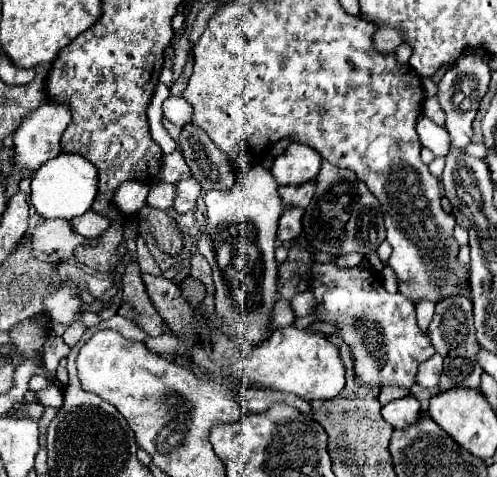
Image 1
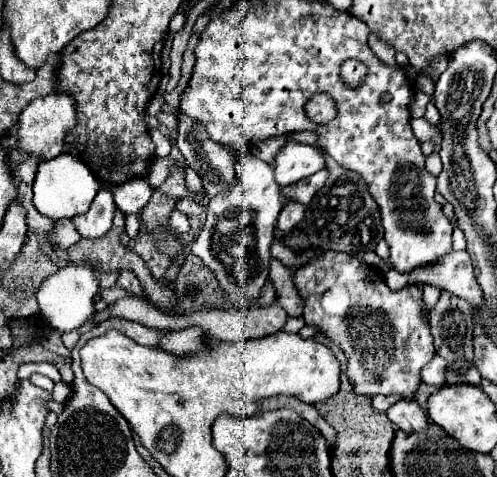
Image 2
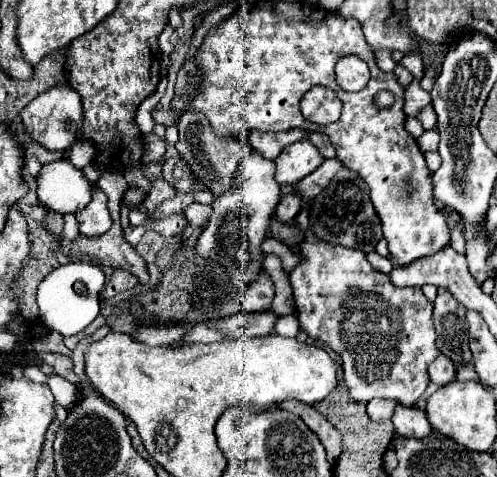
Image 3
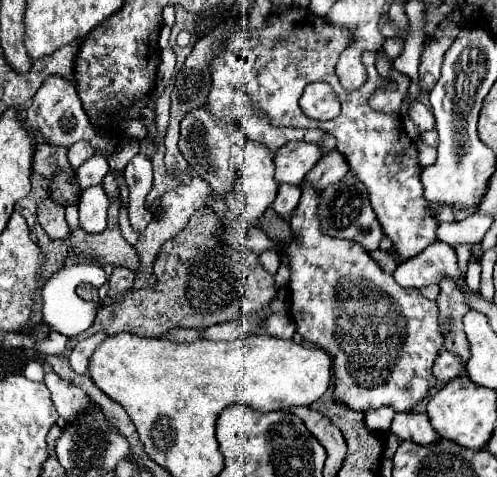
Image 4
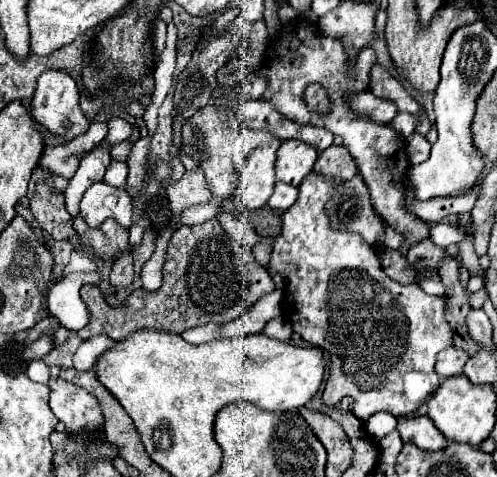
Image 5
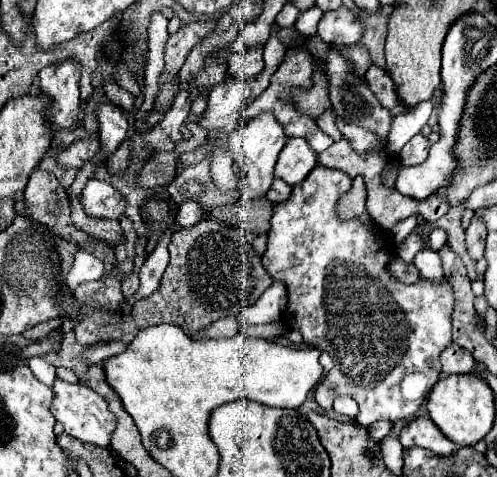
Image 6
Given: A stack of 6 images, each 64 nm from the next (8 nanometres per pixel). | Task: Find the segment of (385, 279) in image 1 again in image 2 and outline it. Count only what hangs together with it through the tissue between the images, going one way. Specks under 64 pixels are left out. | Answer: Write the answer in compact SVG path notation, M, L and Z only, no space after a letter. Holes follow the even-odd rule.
M384 272L382 276L384 276L388 288L392 288L392 290L400 290L400 288L404 288L404 286L408 284L408 280L412 278L410 274L406 276L406 274L400 274L400 272Z

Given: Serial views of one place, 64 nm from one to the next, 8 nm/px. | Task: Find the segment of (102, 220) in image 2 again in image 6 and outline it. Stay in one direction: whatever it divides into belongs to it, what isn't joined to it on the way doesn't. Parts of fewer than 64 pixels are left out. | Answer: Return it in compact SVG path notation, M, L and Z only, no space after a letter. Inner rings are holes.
M90 180L82 192L82 208L92 218L112 218L120 220L124 216L126 202L118 200L118 192L112 184L104 180Z

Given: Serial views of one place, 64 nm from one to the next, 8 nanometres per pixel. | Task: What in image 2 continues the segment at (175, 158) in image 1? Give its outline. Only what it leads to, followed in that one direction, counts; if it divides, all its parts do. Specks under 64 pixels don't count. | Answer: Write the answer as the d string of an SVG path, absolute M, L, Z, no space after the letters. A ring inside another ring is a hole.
M156 158L154 164L150 166L148 176L146 176L148 184L150 184L152 188L158 188L158 186L168 178L168 174L170 174L170 170L172 170L174 166L178 166L178 162L172 160L172 158Z

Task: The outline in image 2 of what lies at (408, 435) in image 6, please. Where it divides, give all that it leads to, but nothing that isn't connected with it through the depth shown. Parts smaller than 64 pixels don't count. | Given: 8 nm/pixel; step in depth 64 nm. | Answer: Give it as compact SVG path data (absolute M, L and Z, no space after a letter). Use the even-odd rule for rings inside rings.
M398 400L386 410L386 416L404 432L420 432L428 426L428 418L416 400Z

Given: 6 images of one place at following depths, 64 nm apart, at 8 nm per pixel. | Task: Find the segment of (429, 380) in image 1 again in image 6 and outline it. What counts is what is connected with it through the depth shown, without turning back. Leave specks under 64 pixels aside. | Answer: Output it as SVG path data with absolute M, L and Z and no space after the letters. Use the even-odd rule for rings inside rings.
M450 344L440 354L440 364L442 364L442 376L468 374L472 370L474 358L472 358L472 354L466 348L460 348L458 344Z

